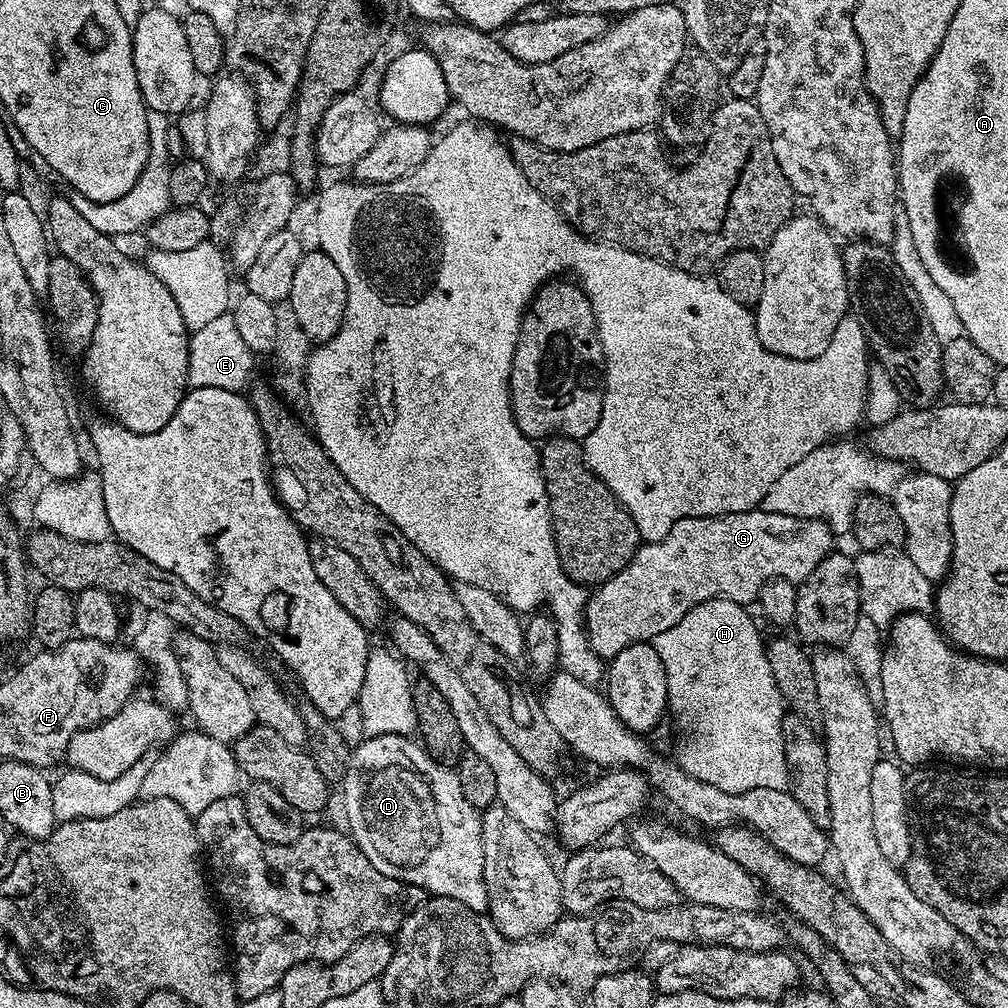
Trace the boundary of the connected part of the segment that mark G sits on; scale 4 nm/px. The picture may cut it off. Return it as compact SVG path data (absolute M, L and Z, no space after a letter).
M753 510L751 512L735 512L725 516L691 516L690 518L682 518L682 522L674 522L674 527L671 528L670 534L666 534L666 538L662 538L658 542L641 543L630 563L621 572L614 574L614 578L610 578L604 584L599 585L591 593L584 609L588 645L601 658L611 658L618 655L622 650L626 650L626 646L631 644L649 643L655 636L662 634L662 630L670 630L670 626L674 626L685 614L690 610L694 610L694 606L698 606L707 600L732 600L736 604L748 606L751 605L751 600L752 603L759 601L762 586L769 584L772 580L789 580L791 584L799 585L800 581L812 573L814 566L818 566L818 562L822 562L822 558L826 558L828 553L833 551L834 544L832 544L832 539L834 539L834 533L827 523L819 518L810 516L791 516L790 514L774 514L763 510Z

